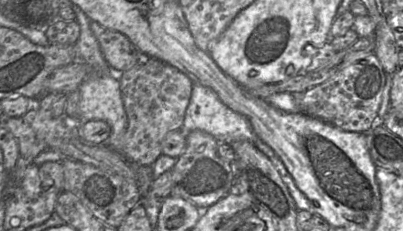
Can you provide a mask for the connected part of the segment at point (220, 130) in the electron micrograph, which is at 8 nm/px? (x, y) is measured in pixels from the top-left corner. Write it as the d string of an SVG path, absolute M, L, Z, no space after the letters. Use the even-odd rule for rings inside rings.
M194 83L193 85L190 102L185 112L183 125L180 129L185 136L193 130L207 132L215 137L219 143L232 145L234 142L246 140L254 144L269 158L275 169L278 171L283 183L286 185L291 197L293 198L297 209L310 211L310 202L307 197L298 189L283 162L276 155L273 149L256 135L248 119L222 103L218 95L211 88L199 83Z

